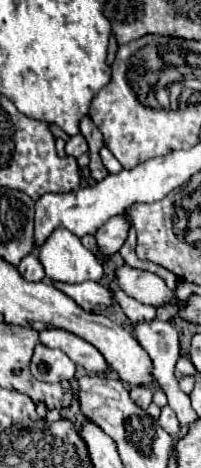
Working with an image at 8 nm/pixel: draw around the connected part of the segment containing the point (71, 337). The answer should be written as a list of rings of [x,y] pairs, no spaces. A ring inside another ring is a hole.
[[[42,330],[40,332],[40,342],[44,346],[50,346],[50,348],[60,348],[64,354],[68,354],[68,358],[74,364],[82,366],[88,372],[96,372],[96,374],[108,372],[108,362],[104,360],[100,350],[94,348],[90,342],[78,338],[72,332],[66,332],[66,330]]]

